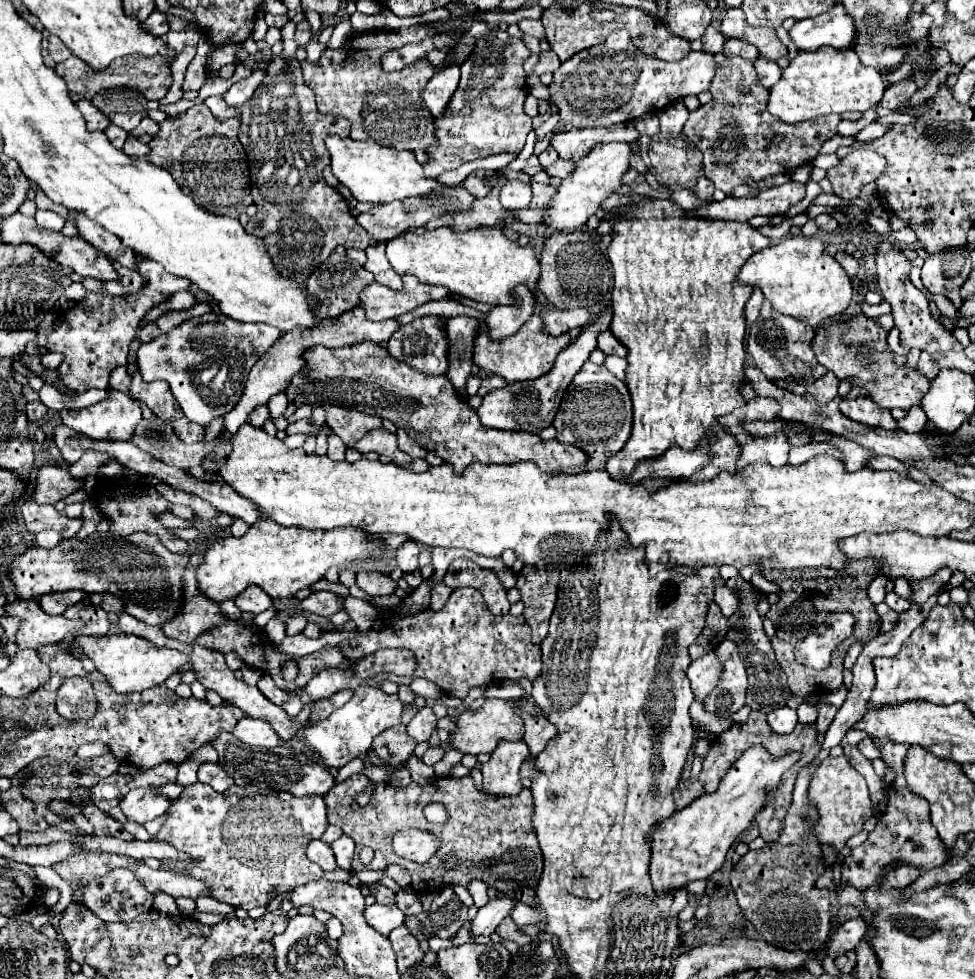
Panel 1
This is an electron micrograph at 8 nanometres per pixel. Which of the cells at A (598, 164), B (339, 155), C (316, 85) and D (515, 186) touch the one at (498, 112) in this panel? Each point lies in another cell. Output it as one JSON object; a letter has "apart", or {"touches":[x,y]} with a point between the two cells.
{"A":"apart","B":{"touches":[427,175]},"C":{"touches":[434,133]},"D":"apart"}

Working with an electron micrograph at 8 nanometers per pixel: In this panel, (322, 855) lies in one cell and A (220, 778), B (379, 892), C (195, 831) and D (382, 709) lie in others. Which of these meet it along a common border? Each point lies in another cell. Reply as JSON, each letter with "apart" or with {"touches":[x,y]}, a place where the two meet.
{"A":"apart","B":"apart","C":{"touches":[309,858]},"D":"apart"}

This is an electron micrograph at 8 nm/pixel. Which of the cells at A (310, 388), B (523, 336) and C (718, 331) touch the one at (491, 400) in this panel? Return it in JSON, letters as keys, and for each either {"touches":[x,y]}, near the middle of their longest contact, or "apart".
{"A":{"touches":[501,429]},"B":{"touches":[544,374]},"C":{"touches":[612,315]}}

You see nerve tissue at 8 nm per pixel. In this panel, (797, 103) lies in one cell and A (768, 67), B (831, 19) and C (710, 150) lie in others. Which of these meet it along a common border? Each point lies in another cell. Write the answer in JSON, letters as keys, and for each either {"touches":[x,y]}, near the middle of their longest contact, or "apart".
{"A":{"touches":[778,80]},"B":{"touches":[826,45]},"C":{"touches":[794,122]}}

